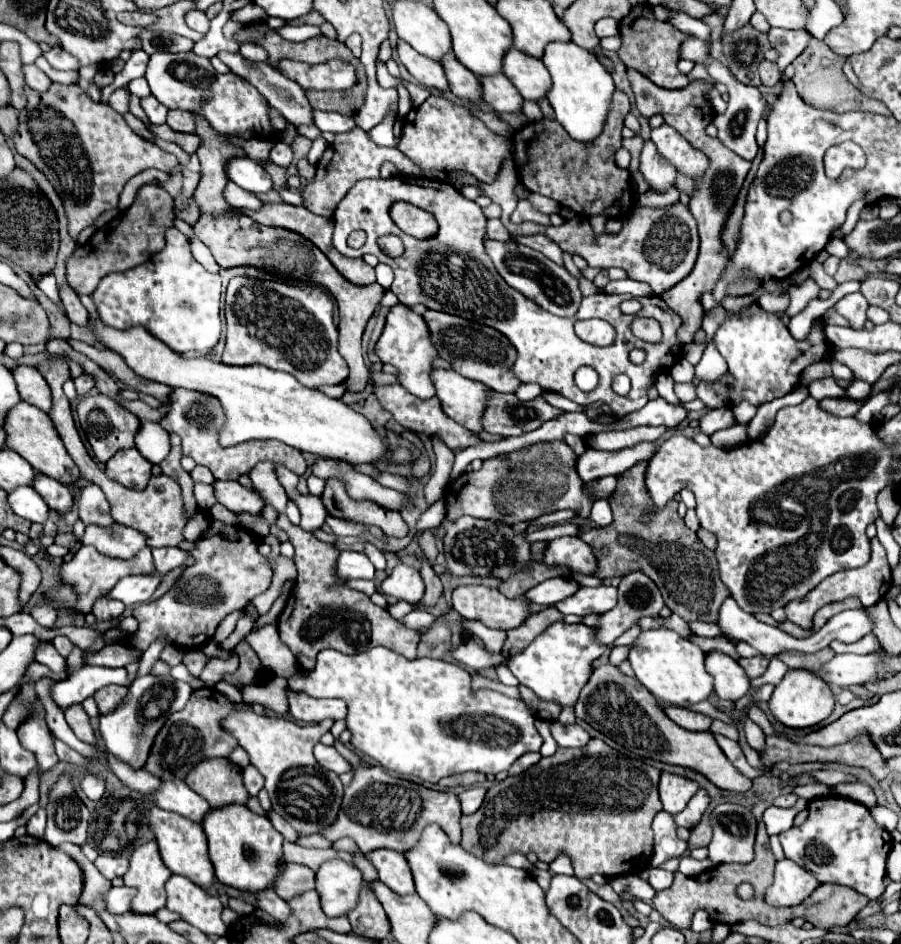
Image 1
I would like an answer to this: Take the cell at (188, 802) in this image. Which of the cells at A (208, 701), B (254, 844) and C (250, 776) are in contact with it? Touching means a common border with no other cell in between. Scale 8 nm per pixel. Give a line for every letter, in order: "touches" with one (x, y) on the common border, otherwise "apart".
A: touches (172, 780)
B: touches (205, 815)
C: apart

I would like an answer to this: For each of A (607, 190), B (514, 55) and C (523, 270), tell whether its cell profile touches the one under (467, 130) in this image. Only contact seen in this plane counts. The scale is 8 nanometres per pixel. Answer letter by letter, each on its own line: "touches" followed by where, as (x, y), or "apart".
A: touches (512, 148)
B: apart
C: apart

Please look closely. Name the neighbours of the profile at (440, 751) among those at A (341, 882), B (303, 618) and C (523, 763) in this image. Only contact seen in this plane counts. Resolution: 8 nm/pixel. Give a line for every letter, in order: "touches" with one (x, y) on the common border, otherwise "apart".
A: apart
B: touches (357, 653)
C: touches (521, 756)

